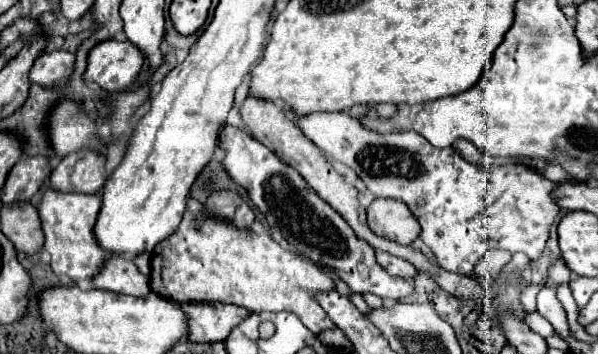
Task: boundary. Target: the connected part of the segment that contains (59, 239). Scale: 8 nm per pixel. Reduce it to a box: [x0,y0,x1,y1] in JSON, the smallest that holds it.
[37,187,107,281]

